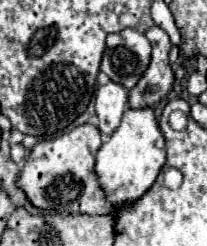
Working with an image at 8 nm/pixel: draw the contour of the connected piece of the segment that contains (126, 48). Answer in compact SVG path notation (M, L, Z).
M124 29L108 35L100 71L106 73L110 81L122 85L124 89L132 89L144 75L148 63L150 41L144 37L144 33Z

